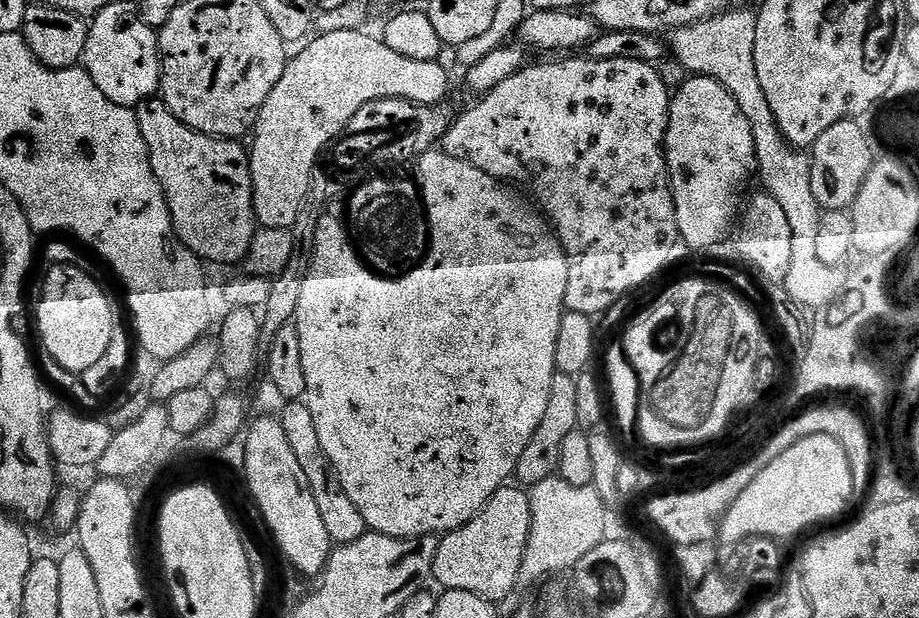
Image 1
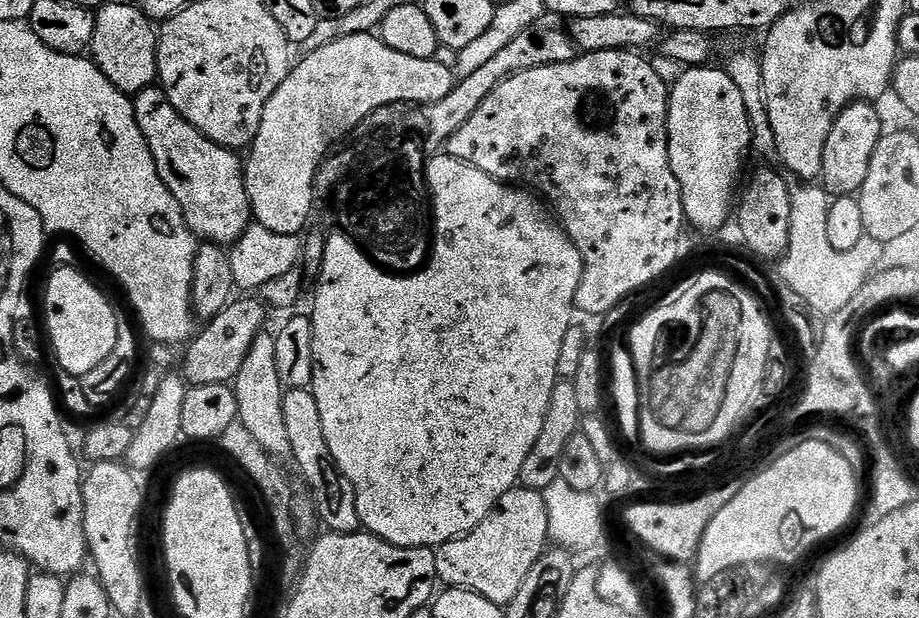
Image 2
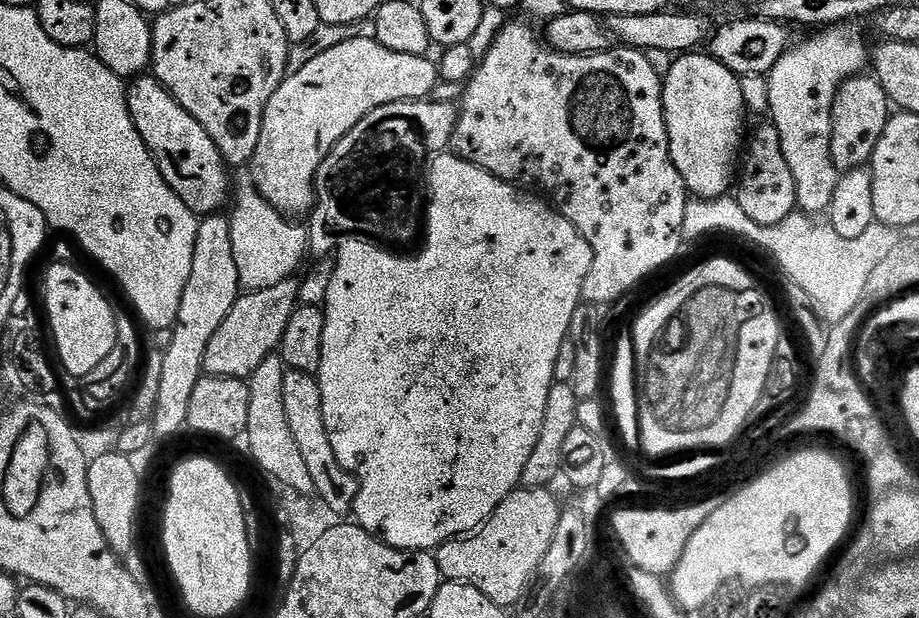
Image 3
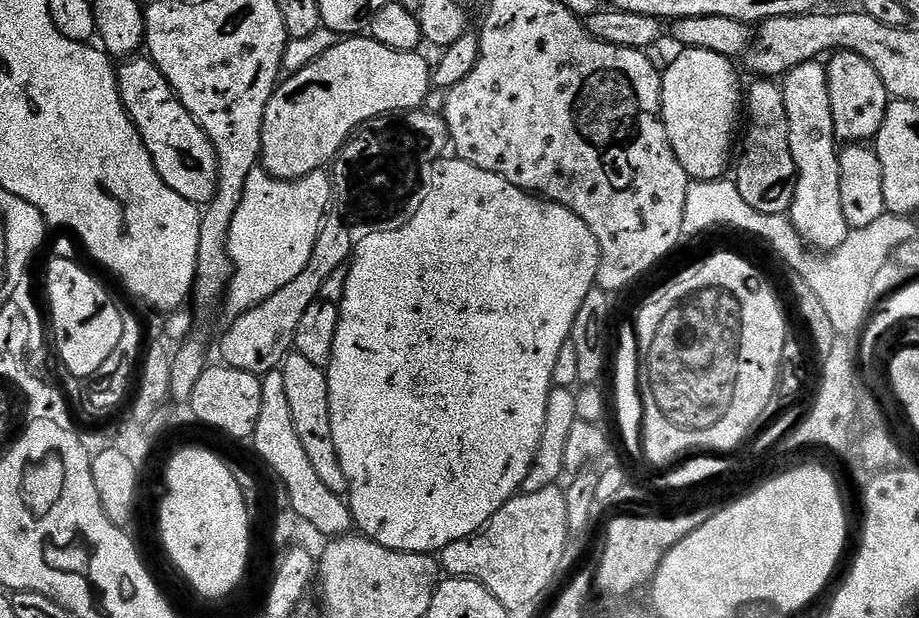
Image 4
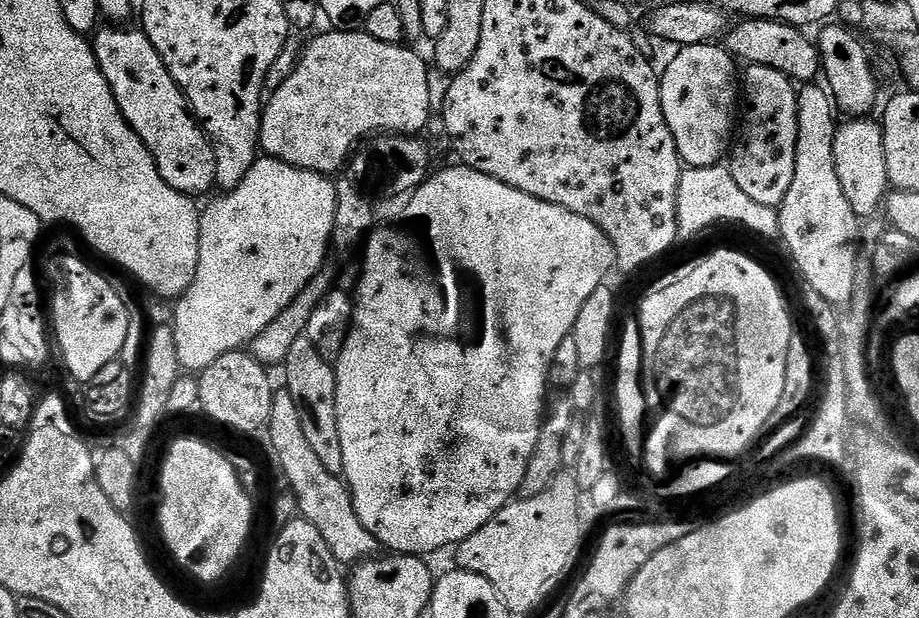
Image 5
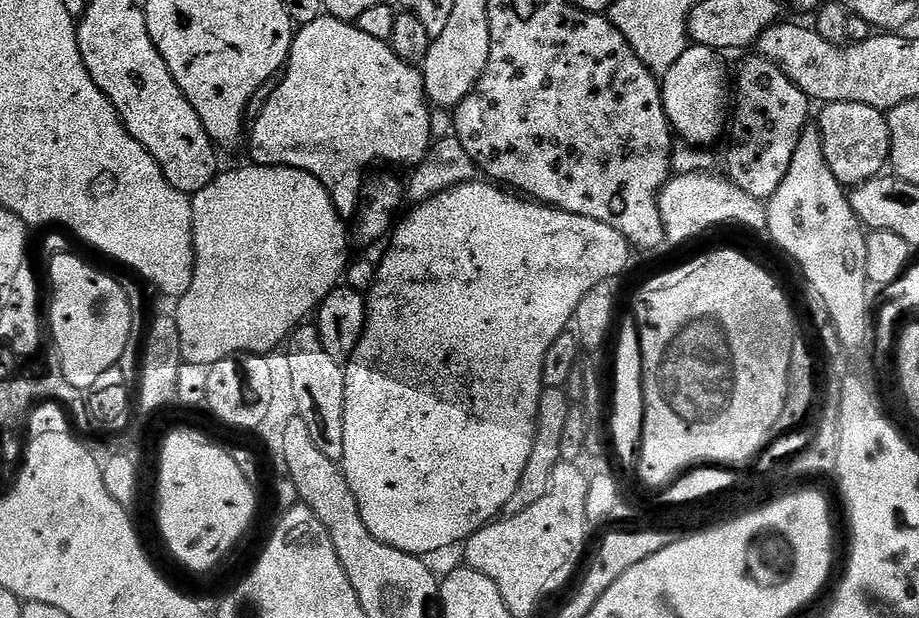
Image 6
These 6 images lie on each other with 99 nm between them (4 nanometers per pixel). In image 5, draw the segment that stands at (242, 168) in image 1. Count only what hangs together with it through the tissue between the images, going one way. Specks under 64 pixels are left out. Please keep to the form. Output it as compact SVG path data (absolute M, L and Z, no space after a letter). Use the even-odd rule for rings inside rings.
M104 26L95 33L90 47L98 58L98 66L110 82L110 90L118 102L118 110L128 125L142 138L146 150L158 166L158 174L174 190L193 198L203 192L213 191L216 182L216 159L204 129L200 127L184 91L174 82L166 62L154 50L150 38L142 30L136 32L132 26ZM108 27L108 28L104 28ZM104 28L104 29L103 29Z

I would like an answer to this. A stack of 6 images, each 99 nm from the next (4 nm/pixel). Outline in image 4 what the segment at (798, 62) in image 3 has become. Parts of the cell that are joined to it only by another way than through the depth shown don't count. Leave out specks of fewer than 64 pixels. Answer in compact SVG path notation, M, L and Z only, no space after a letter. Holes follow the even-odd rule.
M820 62L800 64L783 77L786 122L790 122L790 154L794 154L796 189L790 219L805 243L821 253L842 246L850 231L842 214L840 193L840 153L834 134L834 114L830 114L828 73Z

